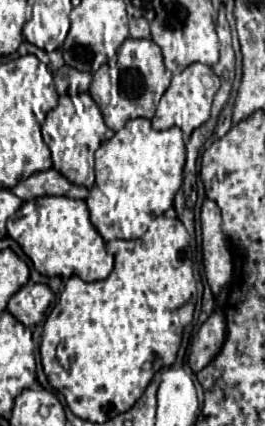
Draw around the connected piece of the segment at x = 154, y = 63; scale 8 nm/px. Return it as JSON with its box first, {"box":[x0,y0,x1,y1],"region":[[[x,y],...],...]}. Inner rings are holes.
{"box":[89,39,171,131],"region":[[[125,39],[125,43],[117,51],[117,66],[105,64],[93,75],[89,95],[99,105],[105,125],[113,131],[119,131],[129,119],[145,117],[151,119],[155,115],[154,100],[156,93],[164,93],[171,82],[171,73],[163,65],[163,55],[159,45],[151,39]]]}

